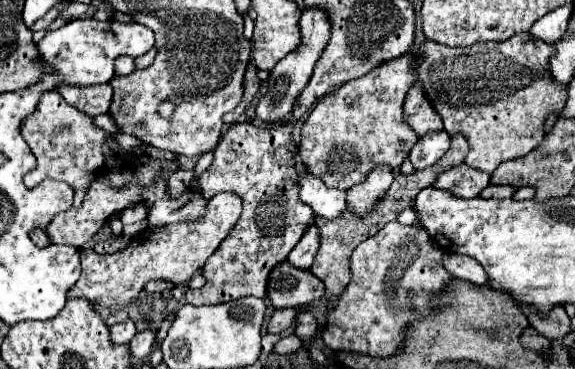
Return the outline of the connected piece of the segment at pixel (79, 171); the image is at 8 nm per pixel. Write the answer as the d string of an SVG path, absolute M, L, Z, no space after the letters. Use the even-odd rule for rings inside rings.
M58 91L46 93L40 99L40 107L36 107L34 115L24 119L22 123L22 137L38 159L38 167L24 177L26 185L34 187L42 179L66 181L76 189L74 207L80 207L84 201L84 193L88 189L90 177L96 171L100 171L100 167L104 165L104 155L102 155L104 135L108 137L108 133L104 133L104 129L100 129L92 117L68 105Z

